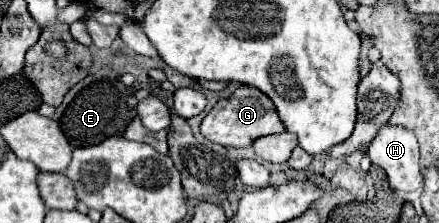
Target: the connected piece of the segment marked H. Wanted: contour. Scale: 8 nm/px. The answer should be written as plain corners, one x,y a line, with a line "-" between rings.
383,126
369,148
373,164
381,166
389,178
389,186
397,192
415,192
423,186
419,170
419,146
413,132
399,126

